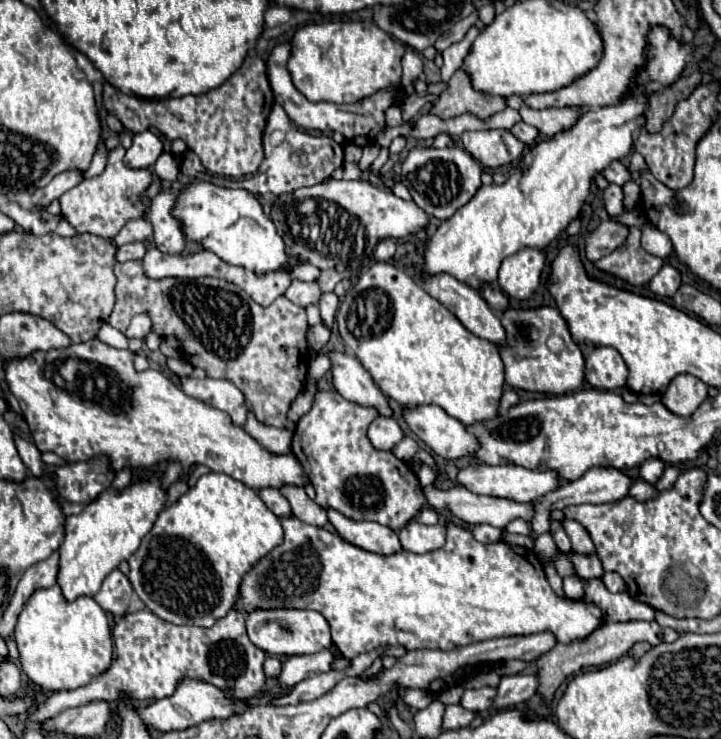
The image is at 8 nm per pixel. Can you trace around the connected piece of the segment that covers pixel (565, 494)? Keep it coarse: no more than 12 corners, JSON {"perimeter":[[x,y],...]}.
{"perimeter":[[590,468],[536,500],[534,534],[548,532],[550,510],[608,504],[628,496],[634,478]]}

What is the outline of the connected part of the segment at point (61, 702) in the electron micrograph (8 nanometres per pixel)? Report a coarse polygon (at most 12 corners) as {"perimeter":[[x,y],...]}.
{"perimeter":[[148,610],[112,630],[116,658],[30,712],[42,722],[92,700],[172,696],[184,678],[250,700],[266,652],[246,614],[212,628]]}

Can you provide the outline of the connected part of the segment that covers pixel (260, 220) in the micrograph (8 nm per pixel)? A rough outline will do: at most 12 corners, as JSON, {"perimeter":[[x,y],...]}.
{"perimeter":[[180,190],[186,238],[256,274],[298,260],[246,190]]}

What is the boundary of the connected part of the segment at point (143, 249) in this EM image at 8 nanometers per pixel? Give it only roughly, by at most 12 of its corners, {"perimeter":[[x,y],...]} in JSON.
{"perimeter":[[148,240],[124,244],[118,248],[116,260],[138,260],[150,248]]}

